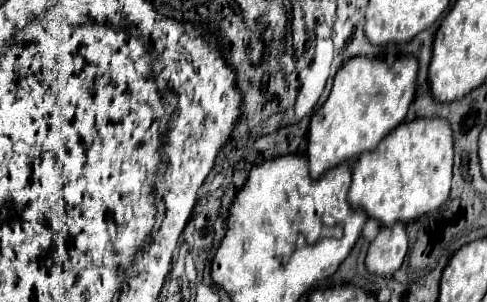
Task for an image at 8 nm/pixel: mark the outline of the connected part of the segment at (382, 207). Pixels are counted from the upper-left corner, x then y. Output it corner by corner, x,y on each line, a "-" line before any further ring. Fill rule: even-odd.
415,118
411,122
399,124
381,144
359,156
353,168
353,182
349,188
349,204
353,208
363,208
371,218
377,218
383,226
397,220
409,222
427,212
437,210
447,198
453,174
453,130
445,118

